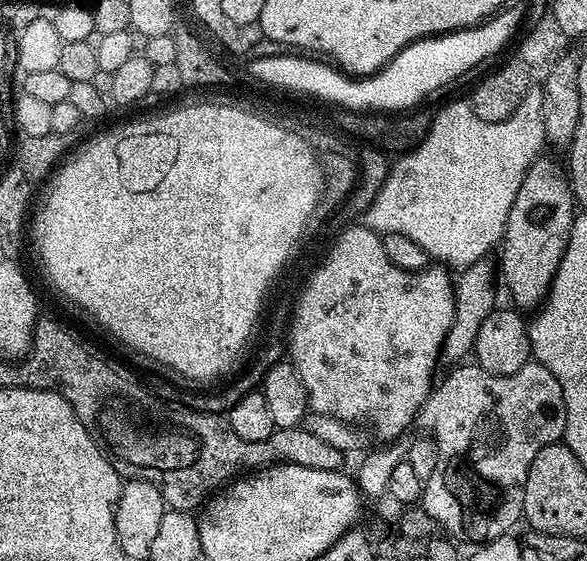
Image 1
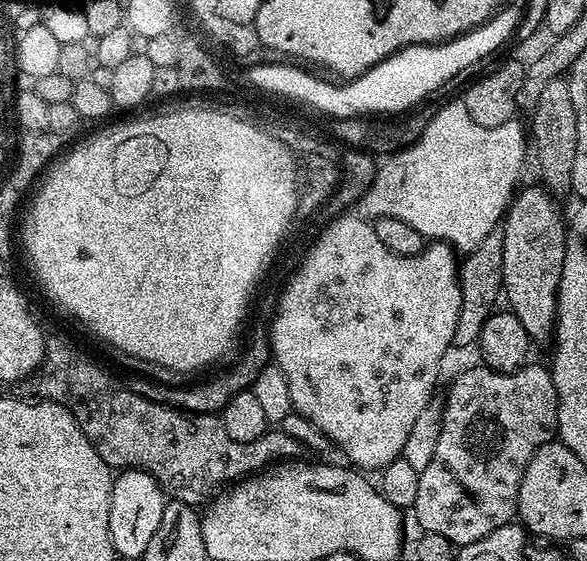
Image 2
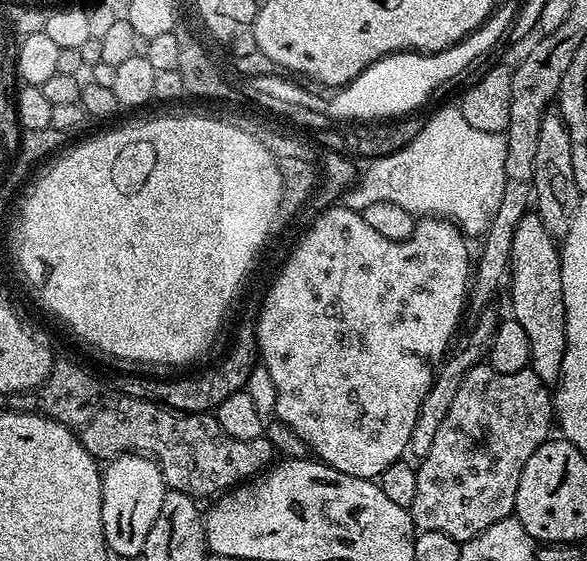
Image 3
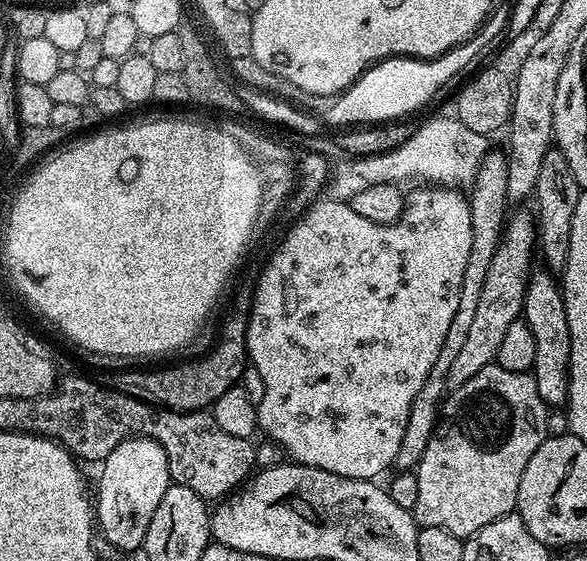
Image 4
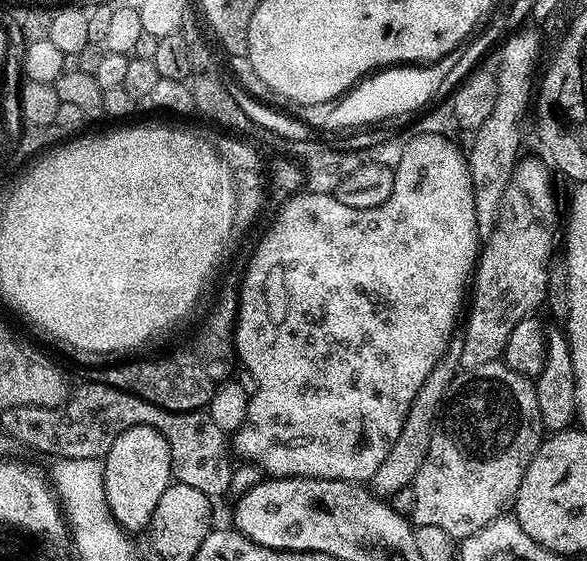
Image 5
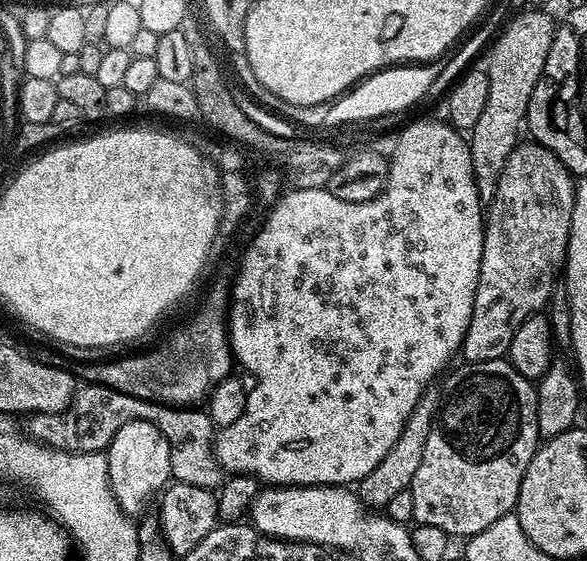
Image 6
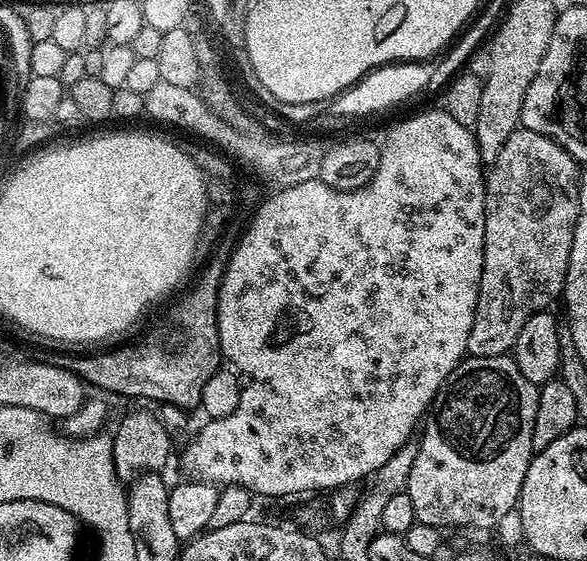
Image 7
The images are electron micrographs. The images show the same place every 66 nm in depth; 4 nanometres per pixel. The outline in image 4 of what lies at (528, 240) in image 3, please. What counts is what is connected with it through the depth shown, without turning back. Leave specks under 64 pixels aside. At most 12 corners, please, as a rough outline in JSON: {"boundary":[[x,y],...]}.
{"boundary":[[547,270],[528,277],[522,319],[534,334],[538,398],[568,403],[570,322]]}

